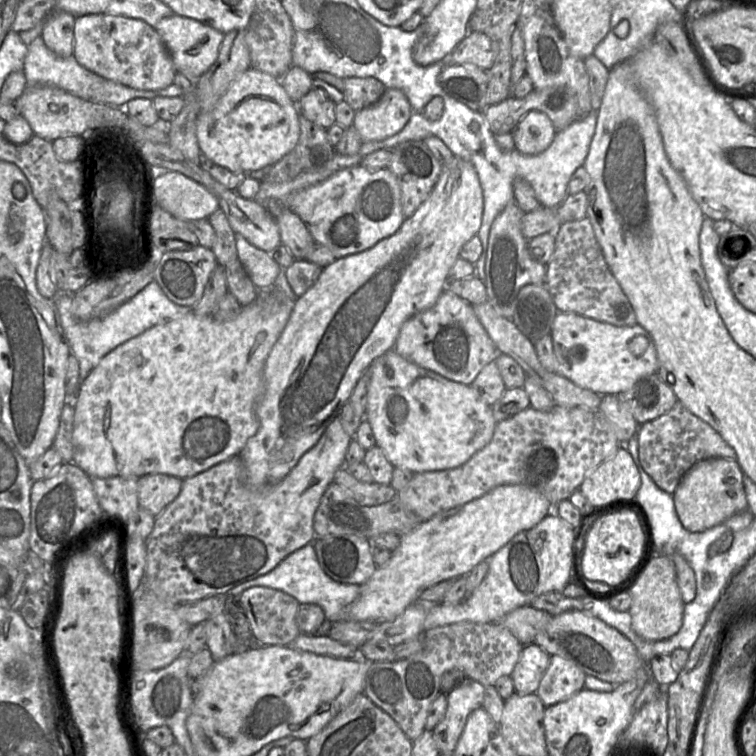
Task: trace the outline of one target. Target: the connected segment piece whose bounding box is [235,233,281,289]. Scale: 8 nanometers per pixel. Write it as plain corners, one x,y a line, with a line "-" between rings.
235,233
238,259
248,276
258,289
270,288
281,272
279,264
270,253
263,251
247,241
241,234

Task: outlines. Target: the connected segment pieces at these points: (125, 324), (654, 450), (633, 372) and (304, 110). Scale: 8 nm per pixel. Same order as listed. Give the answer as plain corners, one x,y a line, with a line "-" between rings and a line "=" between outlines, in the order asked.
153,280
134,297
105,317
80,321
72,314
74,294
59,292
57,290
53,300
60,314
61,324
70,346
70,352
75,355
79,362
80,385
98,365
100,360
117,346
140,335
155,325
182,317
192,311
192,307
181,306
172,302
165,295
158,283
=
681,402
659,418
639,426
640,463
663,491
673,494
683,475
698,461
725,458
736,461
735,450
709,424
691,413
=
558,312
551,336
557,359
556,373
600,395
626,392
641,378
656,374
659,368
653,338
638,323
616,326
575,312
=
311,88
299,100
297,107
301,115
326,129
336,122
335,103
319,90

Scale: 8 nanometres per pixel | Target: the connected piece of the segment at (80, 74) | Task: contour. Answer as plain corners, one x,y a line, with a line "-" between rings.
41,36
37,37
27,45
27,55
24,61
23,72
27,80
27,86
54,86
81,99
107,104
118,108
123,108
128,101
135,98
147,98
152,100
156,96
183,97
182,90
174,83
166,88
151,91
138,90
107,80
79,65
74,56
63,58
56,55
45,45

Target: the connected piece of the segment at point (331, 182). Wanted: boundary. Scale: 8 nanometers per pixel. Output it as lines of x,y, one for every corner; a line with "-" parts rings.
356,165
342,169
318,184
292,192
281,204
302,219
314,241
328,247
335,259
371,248
380,240
397,232
406,219
402,212
399,183
388,168
370,171

